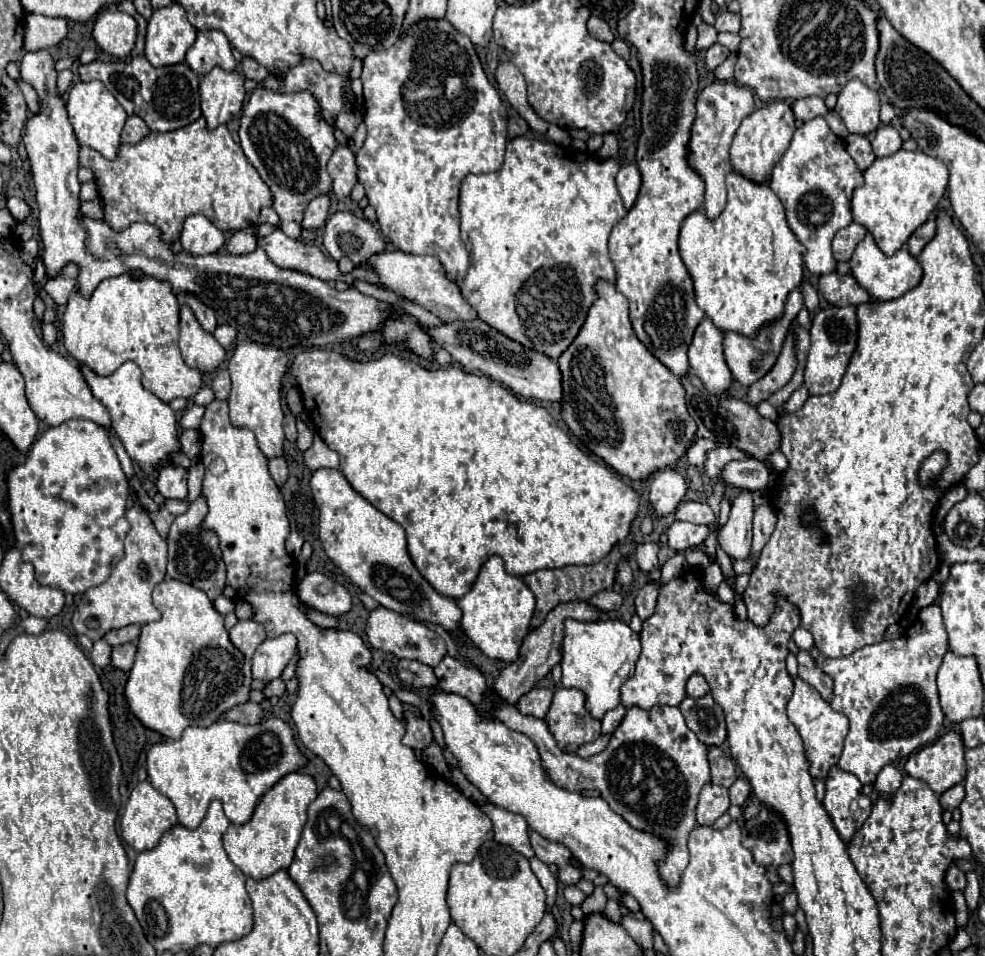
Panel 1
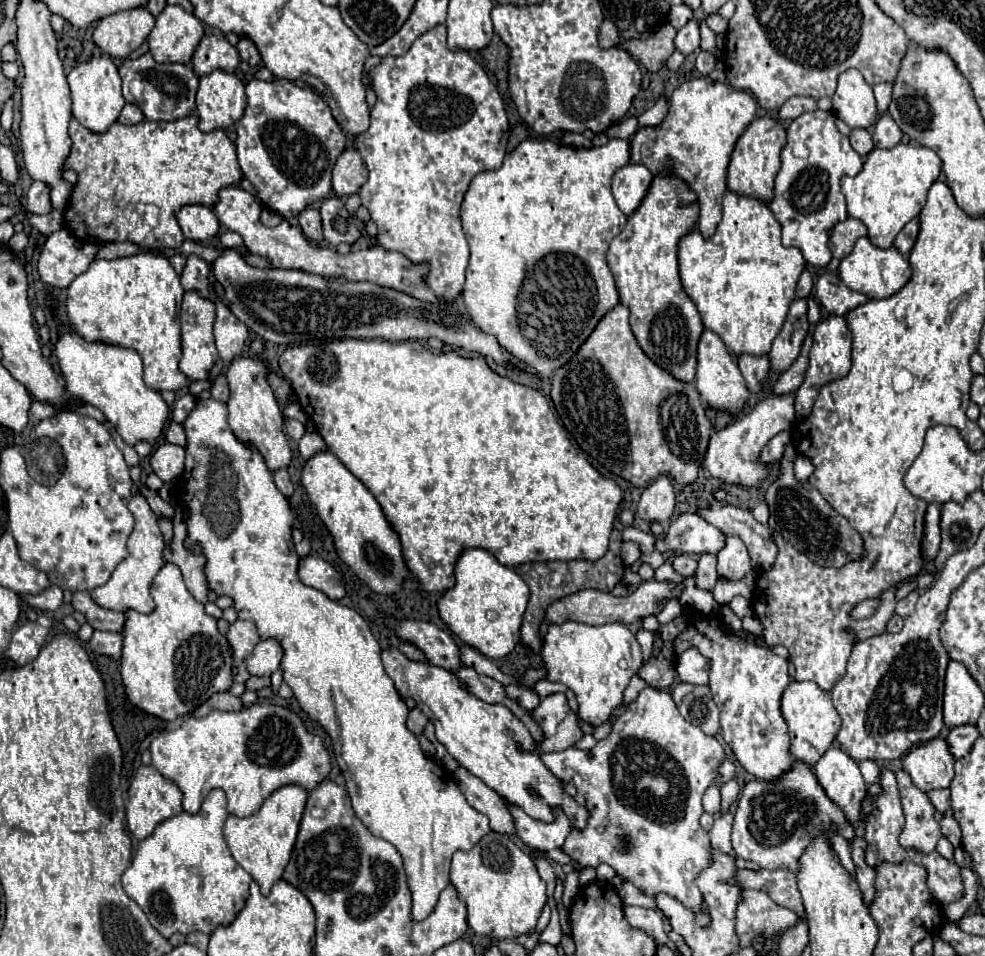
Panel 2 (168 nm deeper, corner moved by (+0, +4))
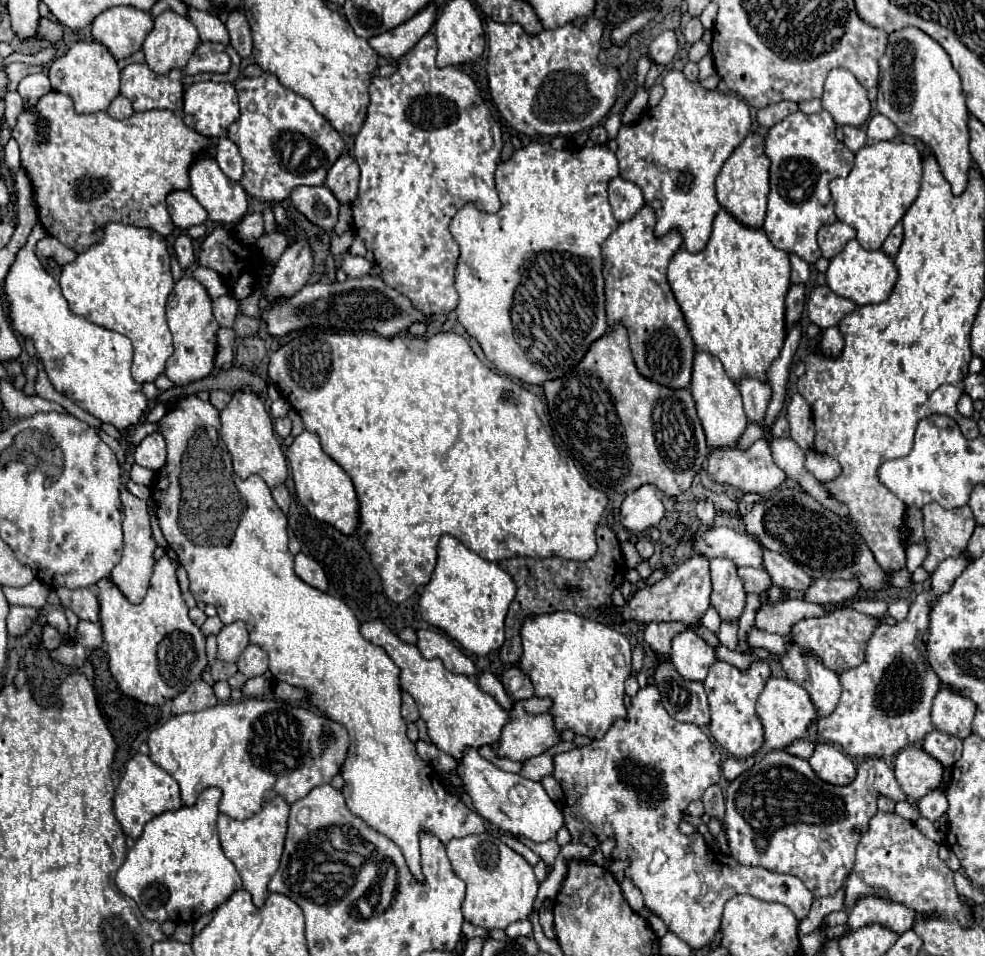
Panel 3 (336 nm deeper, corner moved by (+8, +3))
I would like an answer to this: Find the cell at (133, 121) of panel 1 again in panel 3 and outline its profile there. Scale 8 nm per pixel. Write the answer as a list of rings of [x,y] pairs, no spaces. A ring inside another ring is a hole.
[[[117,95],[117,97],[113,99],[113,103],[109,105],[107,113],[109,113],[111,117],[115,117],[115,119],[127,119],[127,117],[133,115],[131,101],[129,101],[127,97],[123,97],[123,95]]]

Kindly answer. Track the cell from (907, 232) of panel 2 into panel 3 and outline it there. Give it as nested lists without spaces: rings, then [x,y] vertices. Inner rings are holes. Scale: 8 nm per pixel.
[[[897,223],[893,227],[893,231],[887,235],[885,243],[883,243],[883,251],[889,255],[889,257],[895,257],[899,253],[899,247],[901,247],[901,241],[903,241],[903,225]]]

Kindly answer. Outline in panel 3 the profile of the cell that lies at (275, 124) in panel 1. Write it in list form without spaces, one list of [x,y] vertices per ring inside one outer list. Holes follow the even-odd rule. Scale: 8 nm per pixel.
[[[263,73],[261,77],[241,77],[235,83],[237,95],[239,95],[240,117],[227,129],[229,139],[239,147],[241,157],[243,157],[243,177],[241,177],[241,187],[257,197],[259,201],[283,201],[289,199],[291,189],[297,185],[323,185],[325,175],[331,169],[331,163],[339,159],[339,155],[345,149],[345,143],[341,135],[331,127],[331,123],[315,111],[311,101],[305,97],[293,93],[291,89],[283,87],[279,79],[271,73]]]

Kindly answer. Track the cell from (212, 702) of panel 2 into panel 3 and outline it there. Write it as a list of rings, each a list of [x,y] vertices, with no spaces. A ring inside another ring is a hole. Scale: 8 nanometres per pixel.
[[[197,679],[195,683],[191,683],[191,687],[187,687],[187,691],[181,691],[179,695],[175,695],[175,699],[171,699],[171,709],[175,715],[181,715],[213,707],[215,703],[217,699],[211,685],[207,685],[203,679]]]

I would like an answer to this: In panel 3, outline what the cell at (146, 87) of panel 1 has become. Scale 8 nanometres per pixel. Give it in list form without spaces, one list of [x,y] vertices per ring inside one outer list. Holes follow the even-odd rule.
[[[131,63],[121,71],[121,95],[131,99],[135,111],[169,109],[183,111],[183,71],[173,69],[169,75],[153,73],[147,63]]]

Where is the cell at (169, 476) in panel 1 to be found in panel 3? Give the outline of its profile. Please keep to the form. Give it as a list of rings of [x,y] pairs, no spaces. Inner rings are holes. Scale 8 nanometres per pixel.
[[[151,433],[147,435],[137,447],[135,447],[135,463],[141,467],[147,467],[151,471],[159,471],[165,465],[167,449],[165,449],[165,439],[161,433]]]

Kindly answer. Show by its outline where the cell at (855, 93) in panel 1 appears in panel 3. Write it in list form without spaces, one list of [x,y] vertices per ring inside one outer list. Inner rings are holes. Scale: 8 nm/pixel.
[[[833,69],[827,75],[823,91],[823,109],[829,111],[837,125],[863,125],[871,115],[867,89],[847,69]]]

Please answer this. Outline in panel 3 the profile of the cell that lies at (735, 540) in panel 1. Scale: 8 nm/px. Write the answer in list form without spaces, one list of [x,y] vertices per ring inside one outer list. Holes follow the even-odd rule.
[[[711,559],[711,605],[723,621],[737,621],[745,607],[745,589],[731,559]]]

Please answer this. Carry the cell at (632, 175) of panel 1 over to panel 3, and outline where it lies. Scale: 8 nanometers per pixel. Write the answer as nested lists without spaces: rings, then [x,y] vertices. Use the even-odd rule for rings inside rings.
[[[615,177],[609,183],[609,203],[619,223],[629,221],[645,205],[641,189],[635,183],[629,183],[621,177]]]

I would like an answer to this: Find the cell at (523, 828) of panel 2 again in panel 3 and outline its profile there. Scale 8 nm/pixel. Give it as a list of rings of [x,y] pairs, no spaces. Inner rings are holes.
[[[467,747],[463,751],[463,759],[457,761],[457,777],[463,783],[463,789],[473,801],[473,807],[481,817],[503,829],[511,835],[525,835],[535,843],[549,841],[557,835],[563,825],[563,815],[551,797],[545,793],[543,785],[531,779],[523,779],[517,773],[507,773],[487,759],[483,759],[475,747]]]

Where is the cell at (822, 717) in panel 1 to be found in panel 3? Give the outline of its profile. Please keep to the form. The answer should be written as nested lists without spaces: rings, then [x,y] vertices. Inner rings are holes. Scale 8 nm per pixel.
[[[771,677],[757,697],[757,715],[763,725],[763,747],[755,751],[751,761],[757,761],[759,757],[763,757],[773,749],[783,749],[795,739],[803,739],[807,735],[807,727],[817,717],[817,711],[815,705],[811,703],[809,693],[801,685],[785,677]]]

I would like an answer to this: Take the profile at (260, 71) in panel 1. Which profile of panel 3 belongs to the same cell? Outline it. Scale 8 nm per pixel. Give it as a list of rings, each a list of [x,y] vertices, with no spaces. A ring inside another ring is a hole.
[[[231,9],[225,25],[227,25],[227,31],[231,35],[231,45],[235,47],[235,51],[243,59],[251,57],[253,39],[251,39],[251,27],[249,27],[249,21],[247,21],[245,13],[241,9]]]

